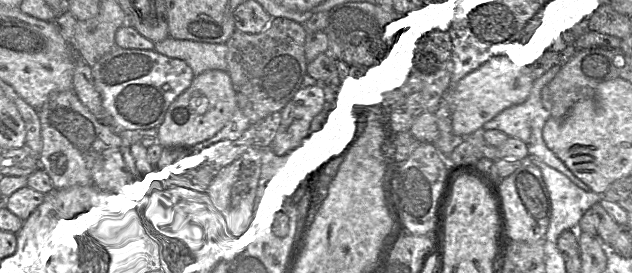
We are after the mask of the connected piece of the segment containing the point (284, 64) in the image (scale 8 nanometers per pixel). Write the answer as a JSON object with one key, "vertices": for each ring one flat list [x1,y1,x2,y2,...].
{"vertices":[[272,18,271,23,263,32,247,34,235,30,226,42,229,76,236,92,239,109,248,118,250,125,260,123,273,114,280,114,303,88,308,65,304,49,306,34,305,26,284,18]]}

